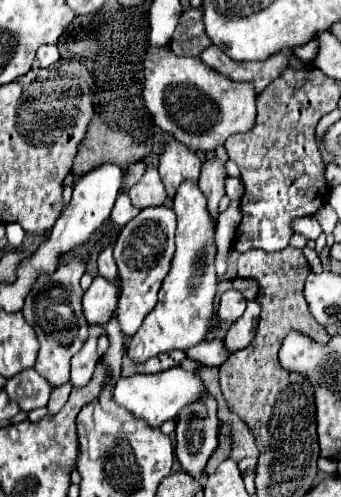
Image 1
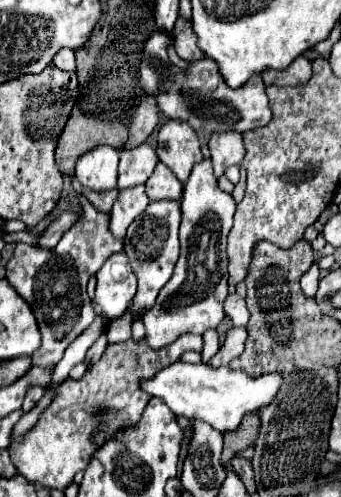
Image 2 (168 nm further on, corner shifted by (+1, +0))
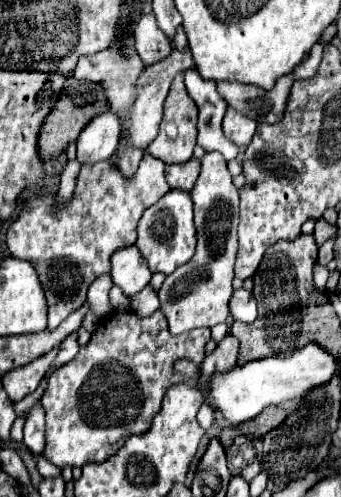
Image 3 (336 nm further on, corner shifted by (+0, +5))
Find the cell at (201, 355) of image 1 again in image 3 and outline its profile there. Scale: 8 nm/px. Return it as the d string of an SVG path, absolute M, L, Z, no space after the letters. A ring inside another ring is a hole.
M113 310L99 322L79 354L49 376L49 386L41 398L46 414L43 456L59 468L105 462L129 436L145 434L161 410L167 386L177 382L193 384L173 370L175 362L191 360L201 368L209 338L209 328L195 328L193 332L173 336L161 310L145 318L133 310Z

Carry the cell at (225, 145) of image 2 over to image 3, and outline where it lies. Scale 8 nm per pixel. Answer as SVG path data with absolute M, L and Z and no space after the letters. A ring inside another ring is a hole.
M229 108L225 114L225 124L223 124L223 132L225 136L229 136L229 140L233 140L237 146L247 146L249 140L253 138L257 128L257 122L247 118L245 114Z

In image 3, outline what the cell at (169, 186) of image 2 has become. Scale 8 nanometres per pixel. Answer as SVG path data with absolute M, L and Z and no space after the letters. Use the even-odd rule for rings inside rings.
M191 158L185 164L169 164L169 166L165 166L165 176L167 176L171 188L189 192L195 186L199 170L201 170L201 160Z

